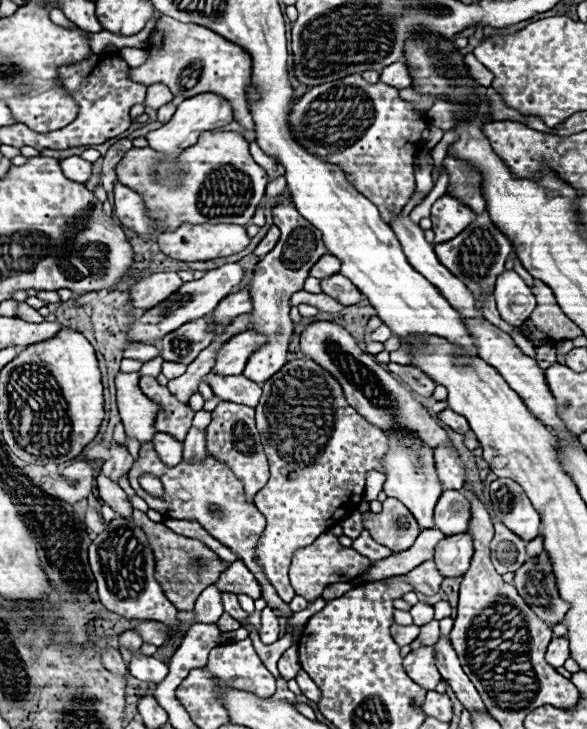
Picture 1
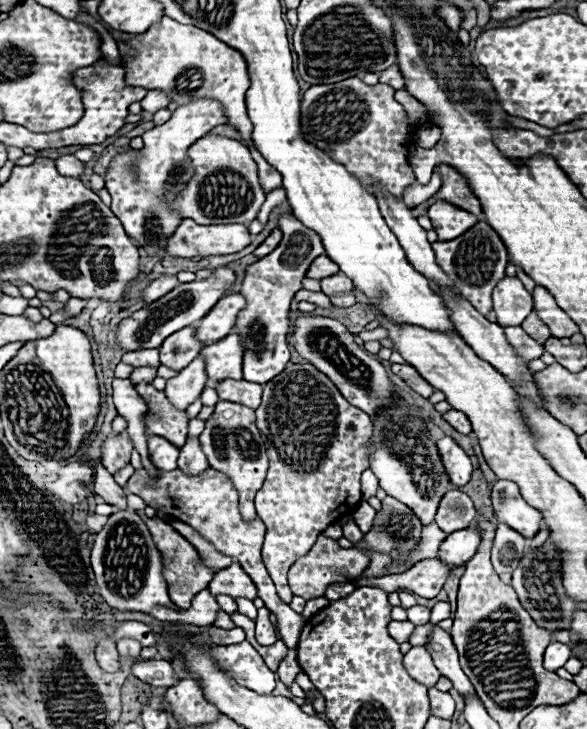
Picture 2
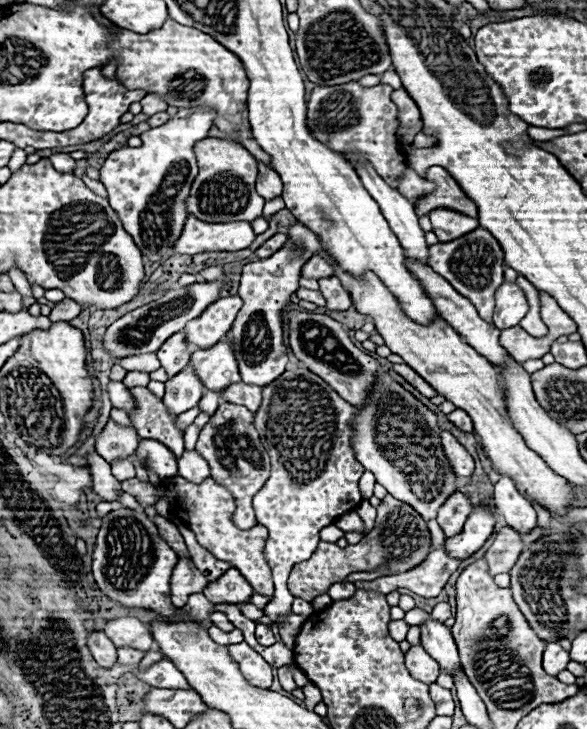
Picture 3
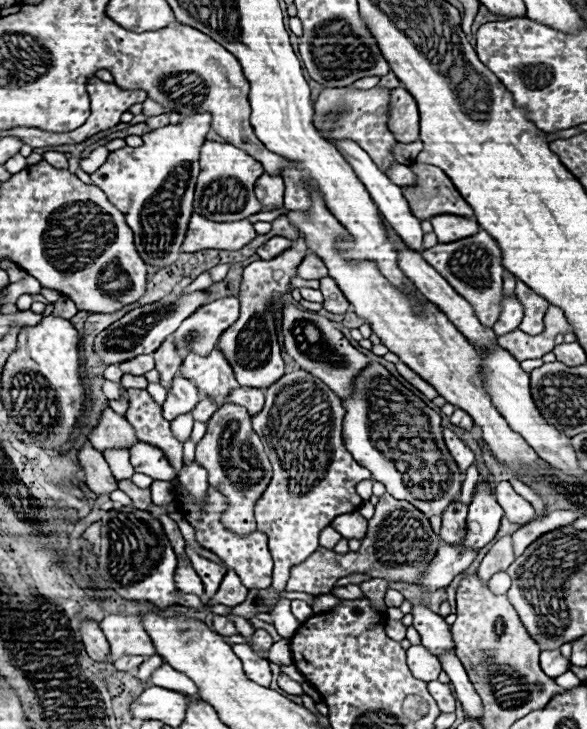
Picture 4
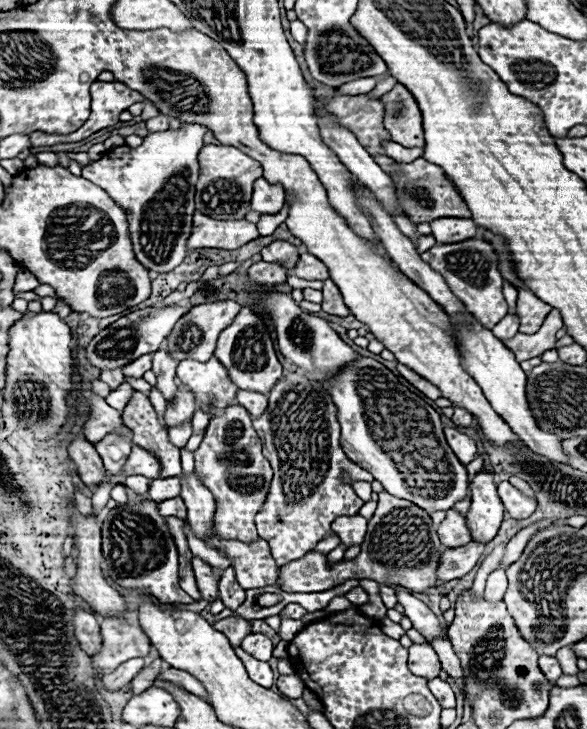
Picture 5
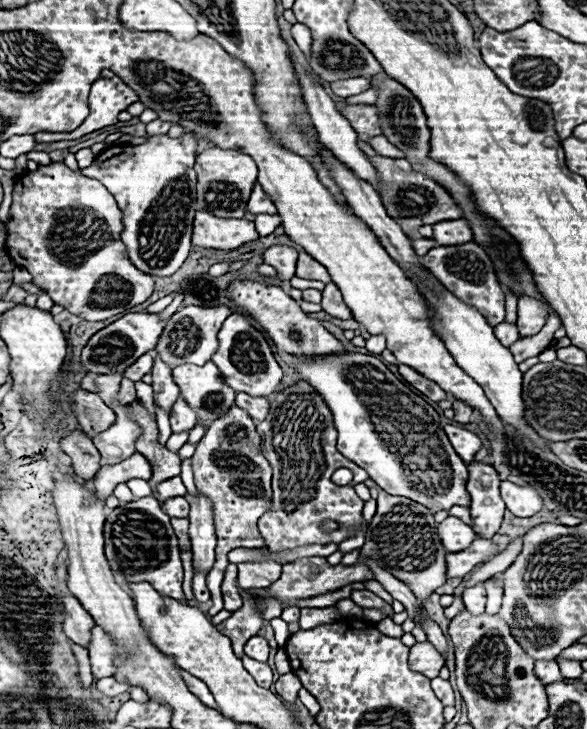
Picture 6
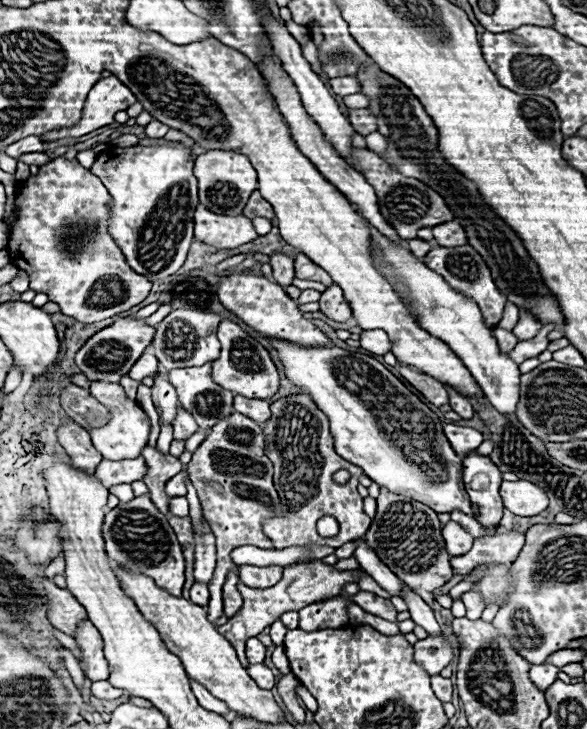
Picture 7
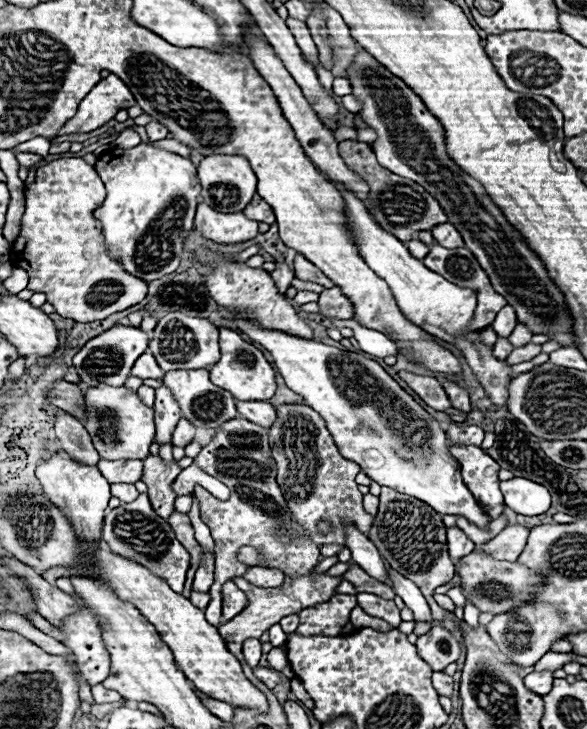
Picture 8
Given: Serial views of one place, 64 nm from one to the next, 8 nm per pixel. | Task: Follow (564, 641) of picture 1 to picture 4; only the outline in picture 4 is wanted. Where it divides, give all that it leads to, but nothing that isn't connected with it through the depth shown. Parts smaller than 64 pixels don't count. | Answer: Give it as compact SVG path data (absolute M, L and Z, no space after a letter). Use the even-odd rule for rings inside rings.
M558 648L556 650L542 650L542 654L540 654L540 666L550 678L564 674L568 670L568 664L570 664L568 658L564 658Z

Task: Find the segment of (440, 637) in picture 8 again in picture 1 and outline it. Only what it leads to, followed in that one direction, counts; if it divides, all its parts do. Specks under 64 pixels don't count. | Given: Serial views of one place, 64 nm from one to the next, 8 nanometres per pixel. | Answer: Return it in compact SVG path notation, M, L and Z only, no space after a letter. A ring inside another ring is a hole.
M426 646L426 648L420 648L416 652L410 652L404 658L404 670L424 690L434 690L438 686L438 682L442 680L440 672L434 664L433 646Z

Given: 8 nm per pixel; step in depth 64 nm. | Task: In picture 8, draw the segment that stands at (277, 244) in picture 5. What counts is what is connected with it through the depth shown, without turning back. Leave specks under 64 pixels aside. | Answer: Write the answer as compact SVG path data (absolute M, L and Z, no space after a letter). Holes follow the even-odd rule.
M276 262L276 270L272 272L272 278L274 278L280 294L284 294L286 288L290 286L292 278L294 278L294 272L292 272L292 268L286 262Z

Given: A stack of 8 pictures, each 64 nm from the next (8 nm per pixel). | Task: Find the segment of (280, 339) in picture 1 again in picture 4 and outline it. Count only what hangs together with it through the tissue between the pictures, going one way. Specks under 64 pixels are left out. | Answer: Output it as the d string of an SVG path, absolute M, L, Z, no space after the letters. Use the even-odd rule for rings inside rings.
M300 234L292 242L292 246L282 254L278 254L276 258L256 260L244 268L240 284L240 302L242 302L240 318L222 334L218 344L228 362L232 362L240 386L252 386L264 390L284 374L284 360L282 360L282 348L278 344L274 306L276 300L292 292L292 278L296 278L296 268L308 254L310 254L308 242Z

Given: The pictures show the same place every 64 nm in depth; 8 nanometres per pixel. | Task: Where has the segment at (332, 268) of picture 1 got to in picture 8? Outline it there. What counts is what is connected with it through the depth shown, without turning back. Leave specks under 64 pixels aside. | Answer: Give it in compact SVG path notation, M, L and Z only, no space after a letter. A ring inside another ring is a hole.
M300 254L294 258L294 272L296 272L296 278L300 278L300 280L310 280L310 282L322 284L324 288L334 286L328 276L324 276L316 266L312 266L312 262L308 262L308 260L306 260L304 256L300 256Z

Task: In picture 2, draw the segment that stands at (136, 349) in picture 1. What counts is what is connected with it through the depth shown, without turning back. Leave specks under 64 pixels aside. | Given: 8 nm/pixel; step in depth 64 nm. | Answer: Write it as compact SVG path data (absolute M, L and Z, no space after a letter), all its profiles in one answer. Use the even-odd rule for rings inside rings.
M132 350L132 352L124 352L122 362L128 362L132 366L158 366L158 350Z

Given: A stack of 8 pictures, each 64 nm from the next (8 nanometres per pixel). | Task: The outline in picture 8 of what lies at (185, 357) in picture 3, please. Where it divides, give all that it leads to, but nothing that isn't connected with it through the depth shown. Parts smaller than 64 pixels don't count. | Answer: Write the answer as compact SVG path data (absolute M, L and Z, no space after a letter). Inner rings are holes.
M160 380L160 388L156 388L156 404L154 404L154 412L156 412L156 440L158 444L162 442L170 442L172 438L172 430L176 428L176 422L180 420L180 408L178 402L172 398L170 388L164 386L164 382Z

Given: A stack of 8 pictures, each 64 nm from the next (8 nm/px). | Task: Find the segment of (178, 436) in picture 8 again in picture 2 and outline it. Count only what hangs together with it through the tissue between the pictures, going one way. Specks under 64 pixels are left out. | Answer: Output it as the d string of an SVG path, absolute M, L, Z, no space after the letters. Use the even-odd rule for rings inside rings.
M196 358L188 364L178 376L170 378L166 384L166 394L176 408L186 410L202 392L206 384L206 366L204 358Z

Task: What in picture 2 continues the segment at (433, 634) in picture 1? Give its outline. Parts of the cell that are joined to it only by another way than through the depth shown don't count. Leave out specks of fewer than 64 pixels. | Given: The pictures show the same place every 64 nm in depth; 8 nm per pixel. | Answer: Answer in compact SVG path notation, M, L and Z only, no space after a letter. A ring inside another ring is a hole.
M430 622L424 624L424 626L416 626L410 644L412 644L412 646L426 646L426 644L428 644L428 638L430 638L430 634L432 634L432 628L434 628L434 624L430 624Z

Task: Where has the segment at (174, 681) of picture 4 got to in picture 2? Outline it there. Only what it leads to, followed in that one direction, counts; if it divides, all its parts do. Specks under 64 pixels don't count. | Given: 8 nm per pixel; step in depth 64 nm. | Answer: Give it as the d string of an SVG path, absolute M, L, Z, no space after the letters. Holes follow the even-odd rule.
M136 660L132 674L150 686L174 686L174 670L166 660Z

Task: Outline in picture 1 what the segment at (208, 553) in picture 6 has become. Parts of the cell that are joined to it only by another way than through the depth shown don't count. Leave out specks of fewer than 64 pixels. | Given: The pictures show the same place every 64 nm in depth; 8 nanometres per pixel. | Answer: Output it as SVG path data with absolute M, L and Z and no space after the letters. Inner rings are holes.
M190 428L184 440L184 460L200 460L206 454L206 434L200 428Z

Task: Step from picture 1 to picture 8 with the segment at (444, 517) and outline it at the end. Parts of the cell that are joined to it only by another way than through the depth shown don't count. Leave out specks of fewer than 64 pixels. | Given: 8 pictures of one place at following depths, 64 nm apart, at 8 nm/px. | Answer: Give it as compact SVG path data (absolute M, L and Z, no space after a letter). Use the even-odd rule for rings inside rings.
M456 526L446 528L446 538L448 538L448 550L452 554L452 560L460 560L474 550L474 542Z

